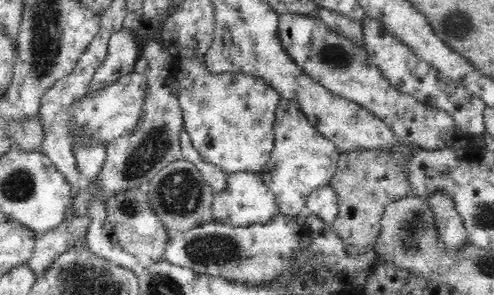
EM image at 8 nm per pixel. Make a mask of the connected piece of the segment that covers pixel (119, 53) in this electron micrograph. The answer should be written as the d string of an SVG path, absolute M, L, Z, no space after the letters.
M124 28L112 35L110 40L110 50L102 66L98 68L91 85L90 92L96 88L102 88L112 82L116 82L120 77L130 73L131 67L138 60L138 50L141 40L136 37L136 33L130 28Z

